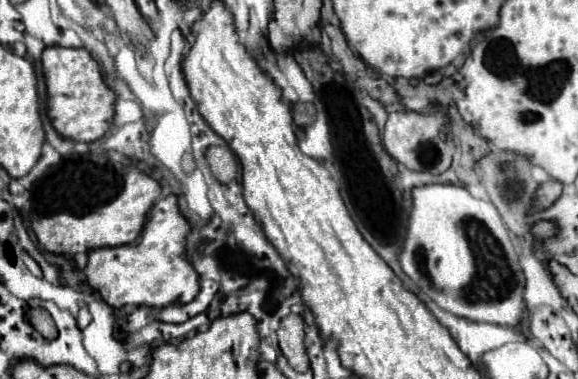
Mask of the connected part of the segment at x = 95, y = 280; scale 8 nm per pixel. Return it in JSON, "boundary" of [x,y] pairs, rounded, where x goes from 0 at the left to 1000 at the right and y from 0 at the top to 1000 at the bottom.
{"boundary":[[[291,515],[287,525],[277,525],[256,557],[239,636],[211,652],[163,657],[152,668],[152,694],[145,704],[149,752],[170,768],[197,815],[215,805],[287,810],[329,799],[346,768],[346,741],[332,699],[318,683],[318,631],[325,609],[329,588],[311,567],[304,520]]]}

